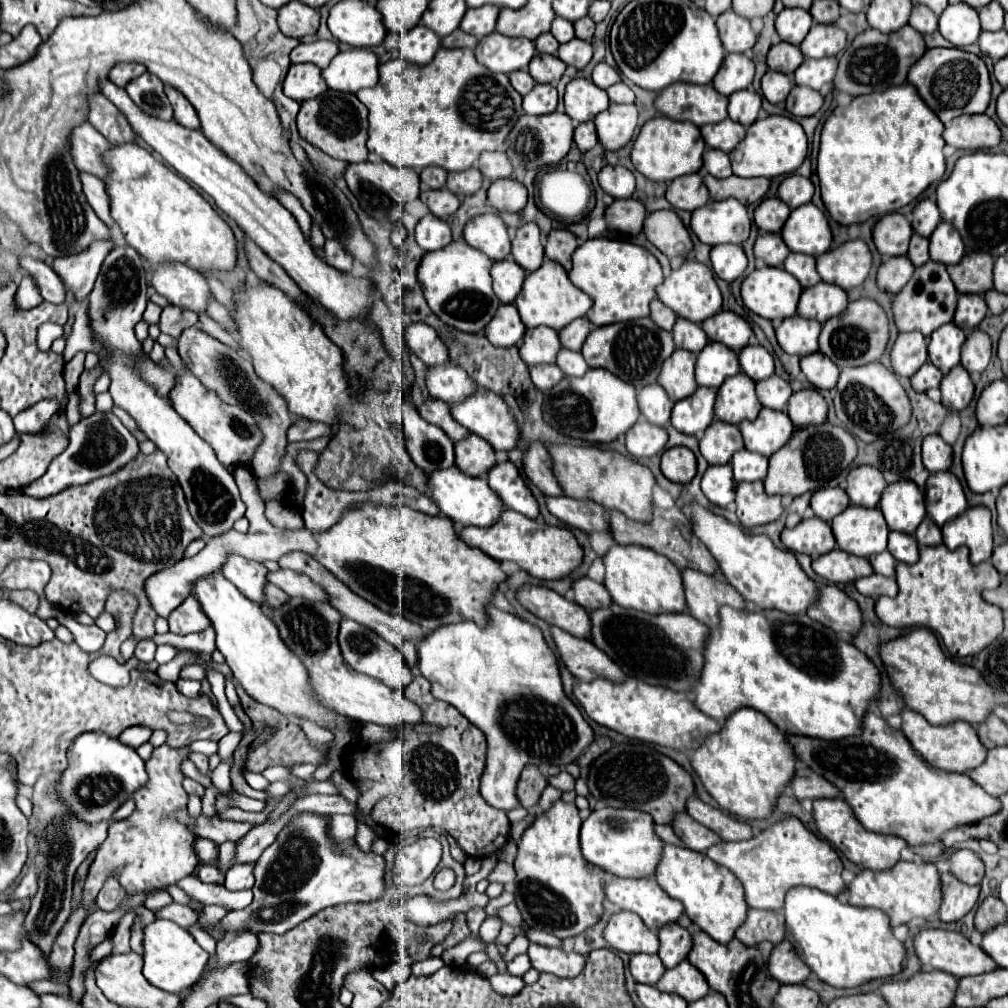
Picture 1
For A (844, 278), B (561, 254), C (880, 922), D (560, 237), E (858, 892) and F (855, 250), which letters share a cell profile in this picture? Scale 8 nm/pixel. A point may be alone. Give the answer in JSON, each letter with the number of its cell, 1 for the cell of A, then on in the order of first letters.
{"A":1,"B":2,"C":3,"D":2,"E":4,"F":1}

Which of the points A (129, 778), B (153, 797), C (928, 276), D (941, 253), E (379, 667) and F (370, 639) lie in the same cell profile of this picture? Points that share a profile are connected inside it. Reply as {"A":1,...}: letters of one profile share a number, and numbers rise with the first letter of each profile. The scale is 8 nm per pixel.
{"A":1,"B":2,"C":3,"D":4,"E":5,"F":5}

